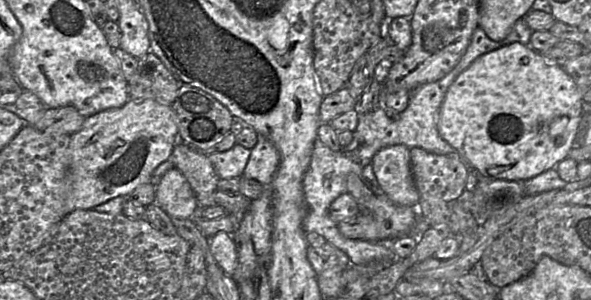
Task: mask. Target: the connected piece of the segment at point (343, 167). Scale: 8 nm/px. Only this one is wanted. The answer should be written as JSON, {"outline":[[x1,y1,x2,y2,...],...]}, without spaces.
{"outline":[[519,19,506,38,501,41,494,41,478,26,473,31,470,43,457,65,443,78,422,84,414,89,410,94,407,108,399,113,397,118,388,116,381,107,372,112,359,113,358,124,352,132,351,143,338,151,331,150,320,139,316,138,311,160,302,181,306,203,306,215,303,221,305,233,316,232,322,235,327,242,347,254,351,264,366,264,372,261,395,262,398,257,391,248,392,240,367,241,344,237,339,232,337,223,329,217,330,204,337,197,347,192,347,176,350,173,362,175,373,189,380,188,373,170,372,159,379,150,386,146,403,144,410,149,418,147,440,155,458,153,453,146,441,137,437,128,438,113,448,87,463,70,481,55,516,42,530,46,532,32,525,20]]}

